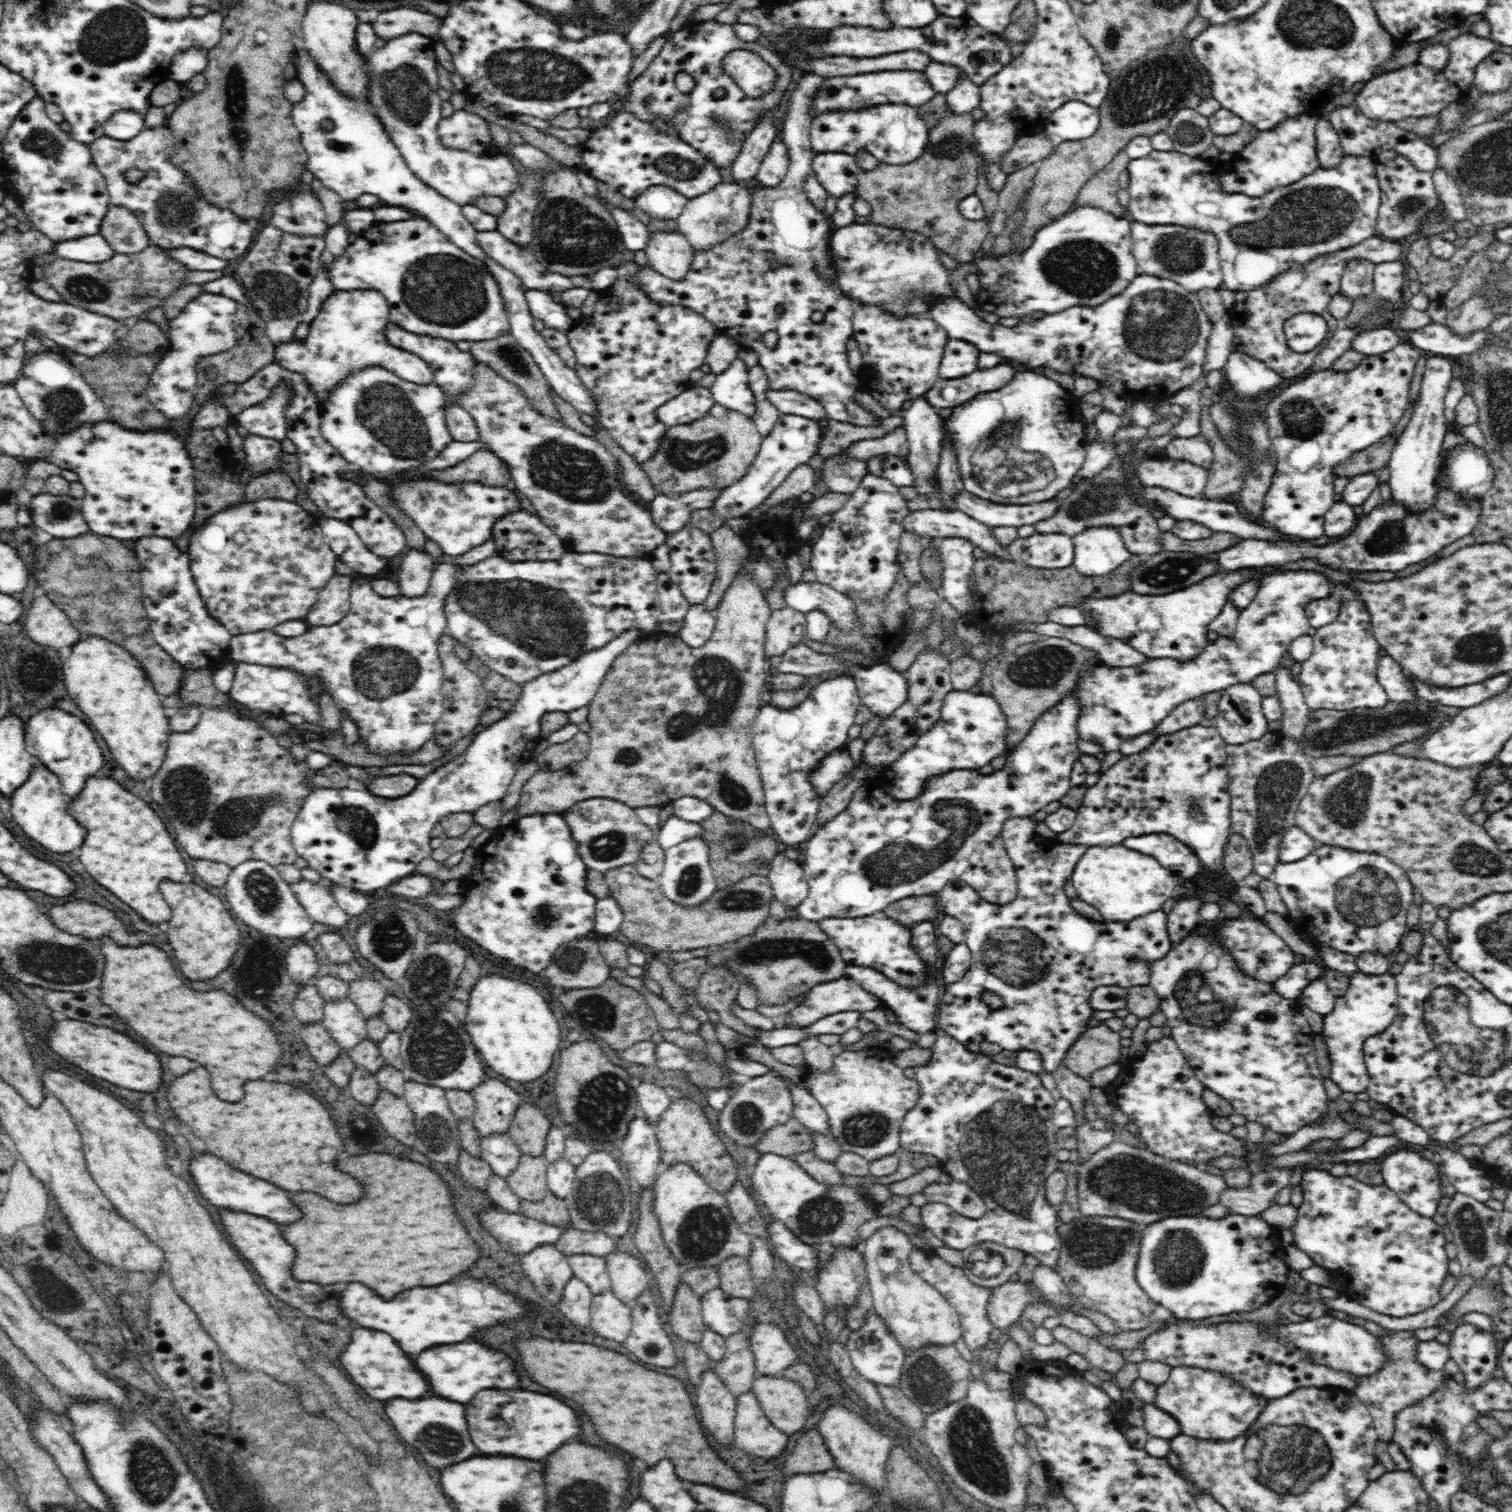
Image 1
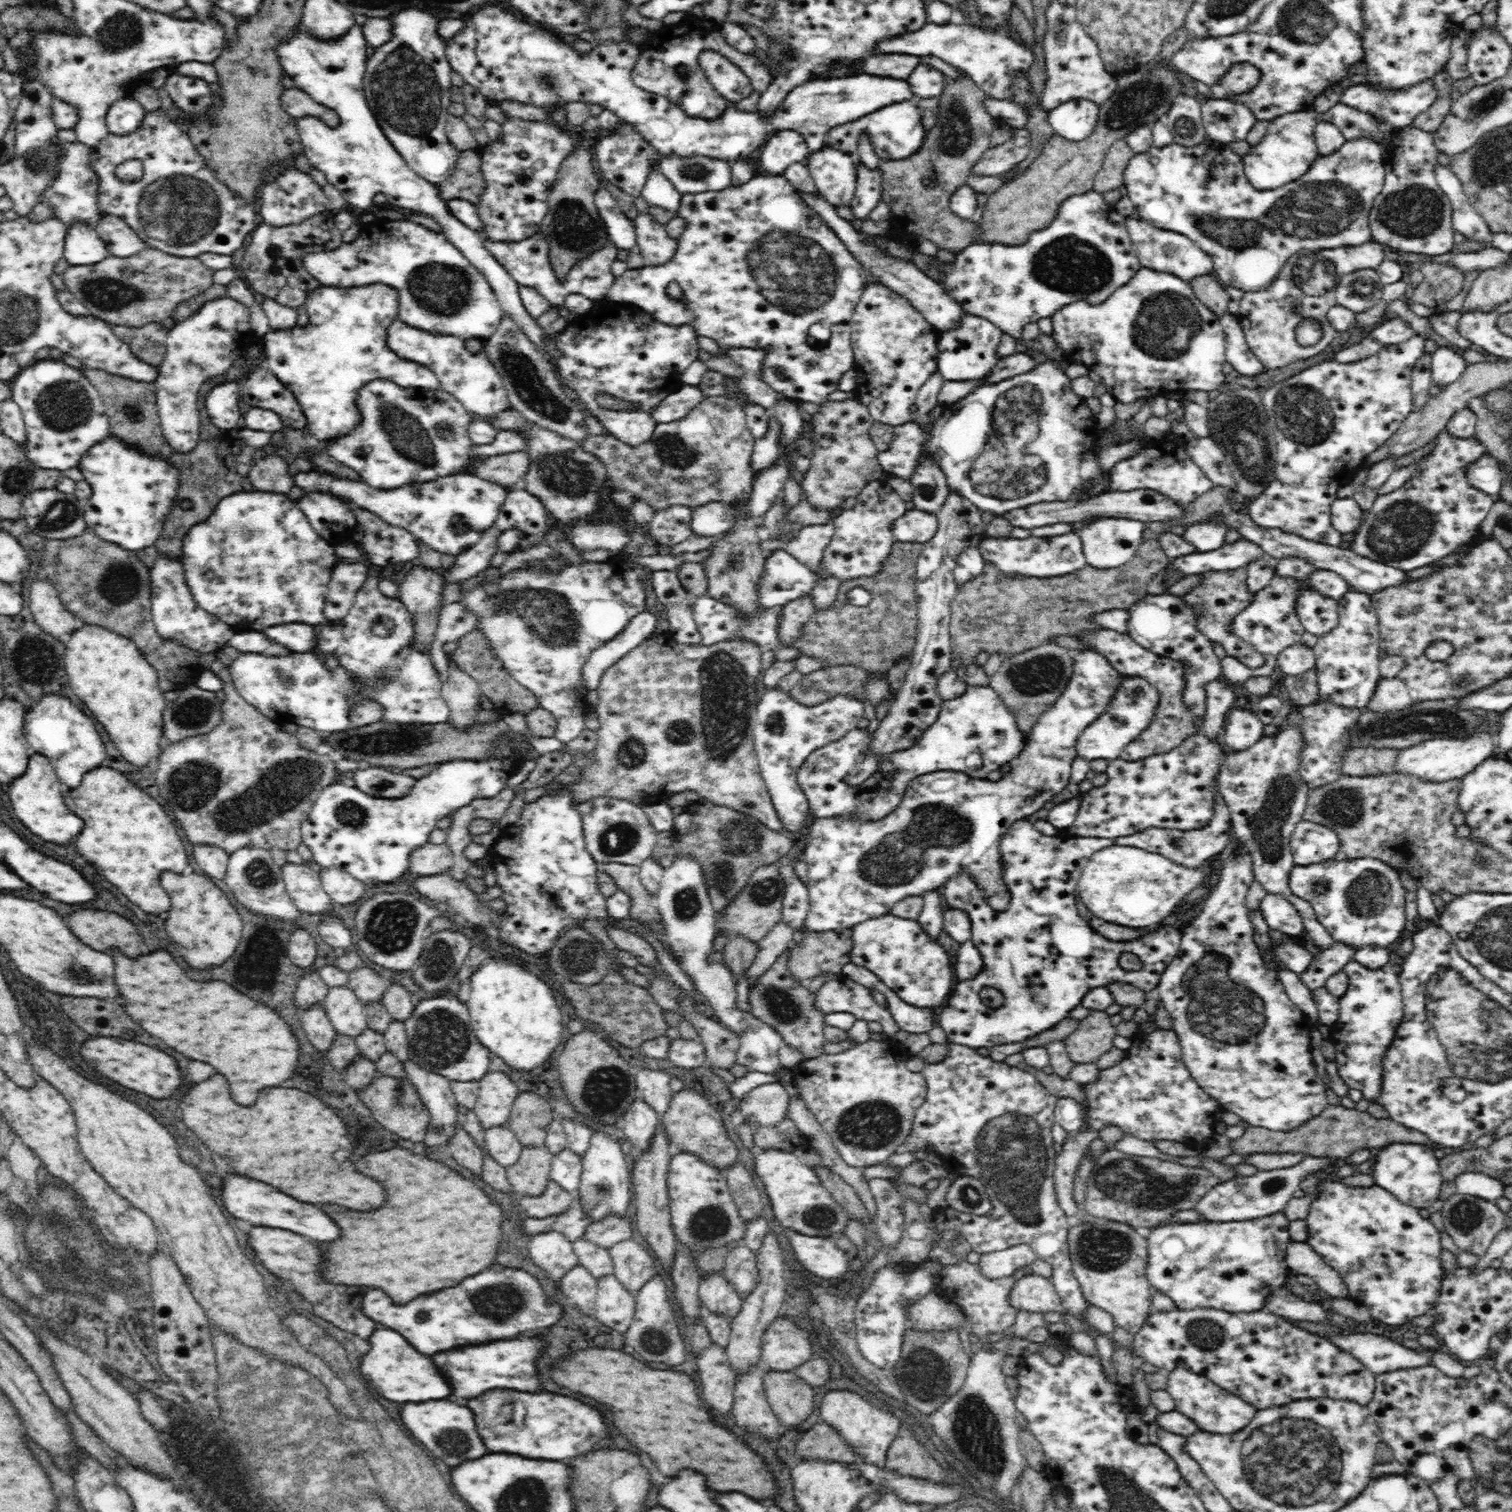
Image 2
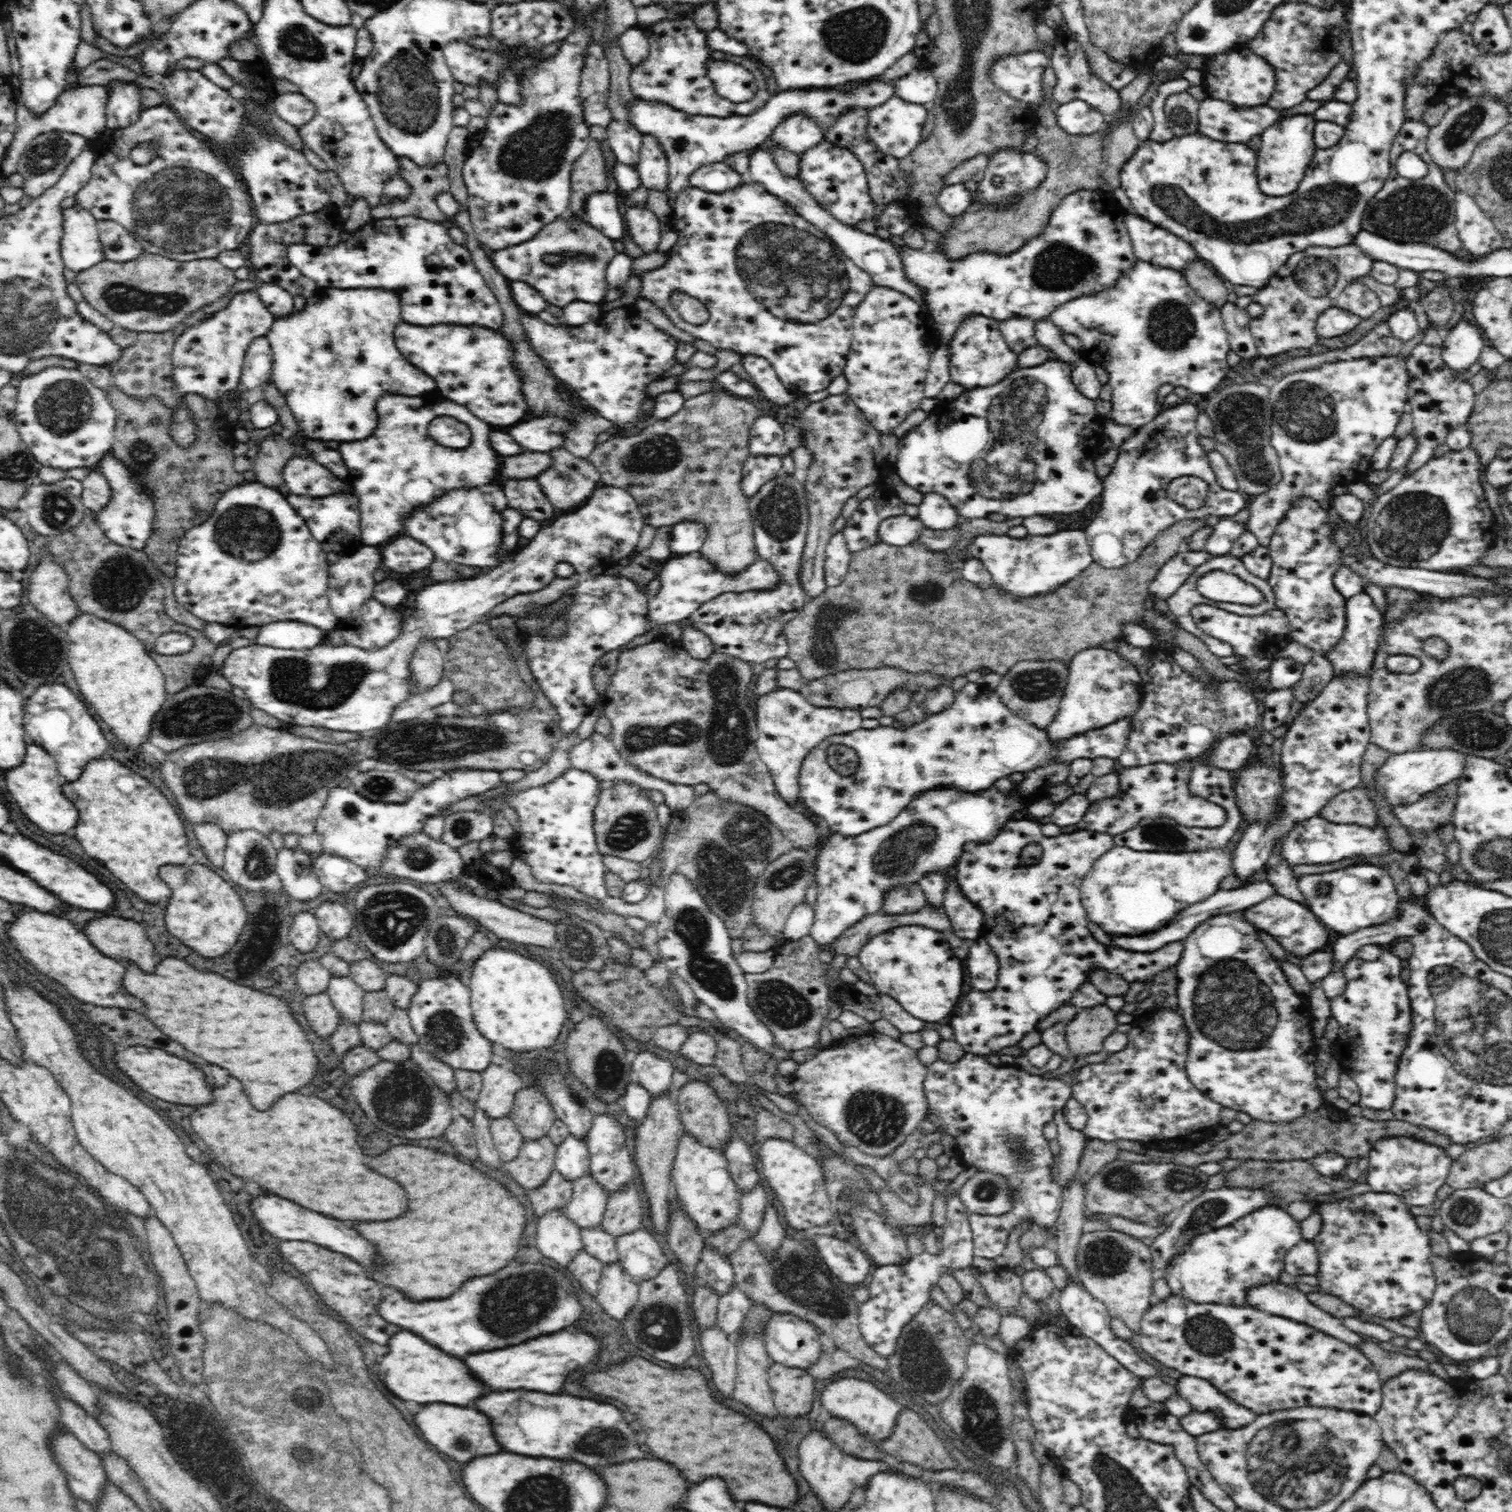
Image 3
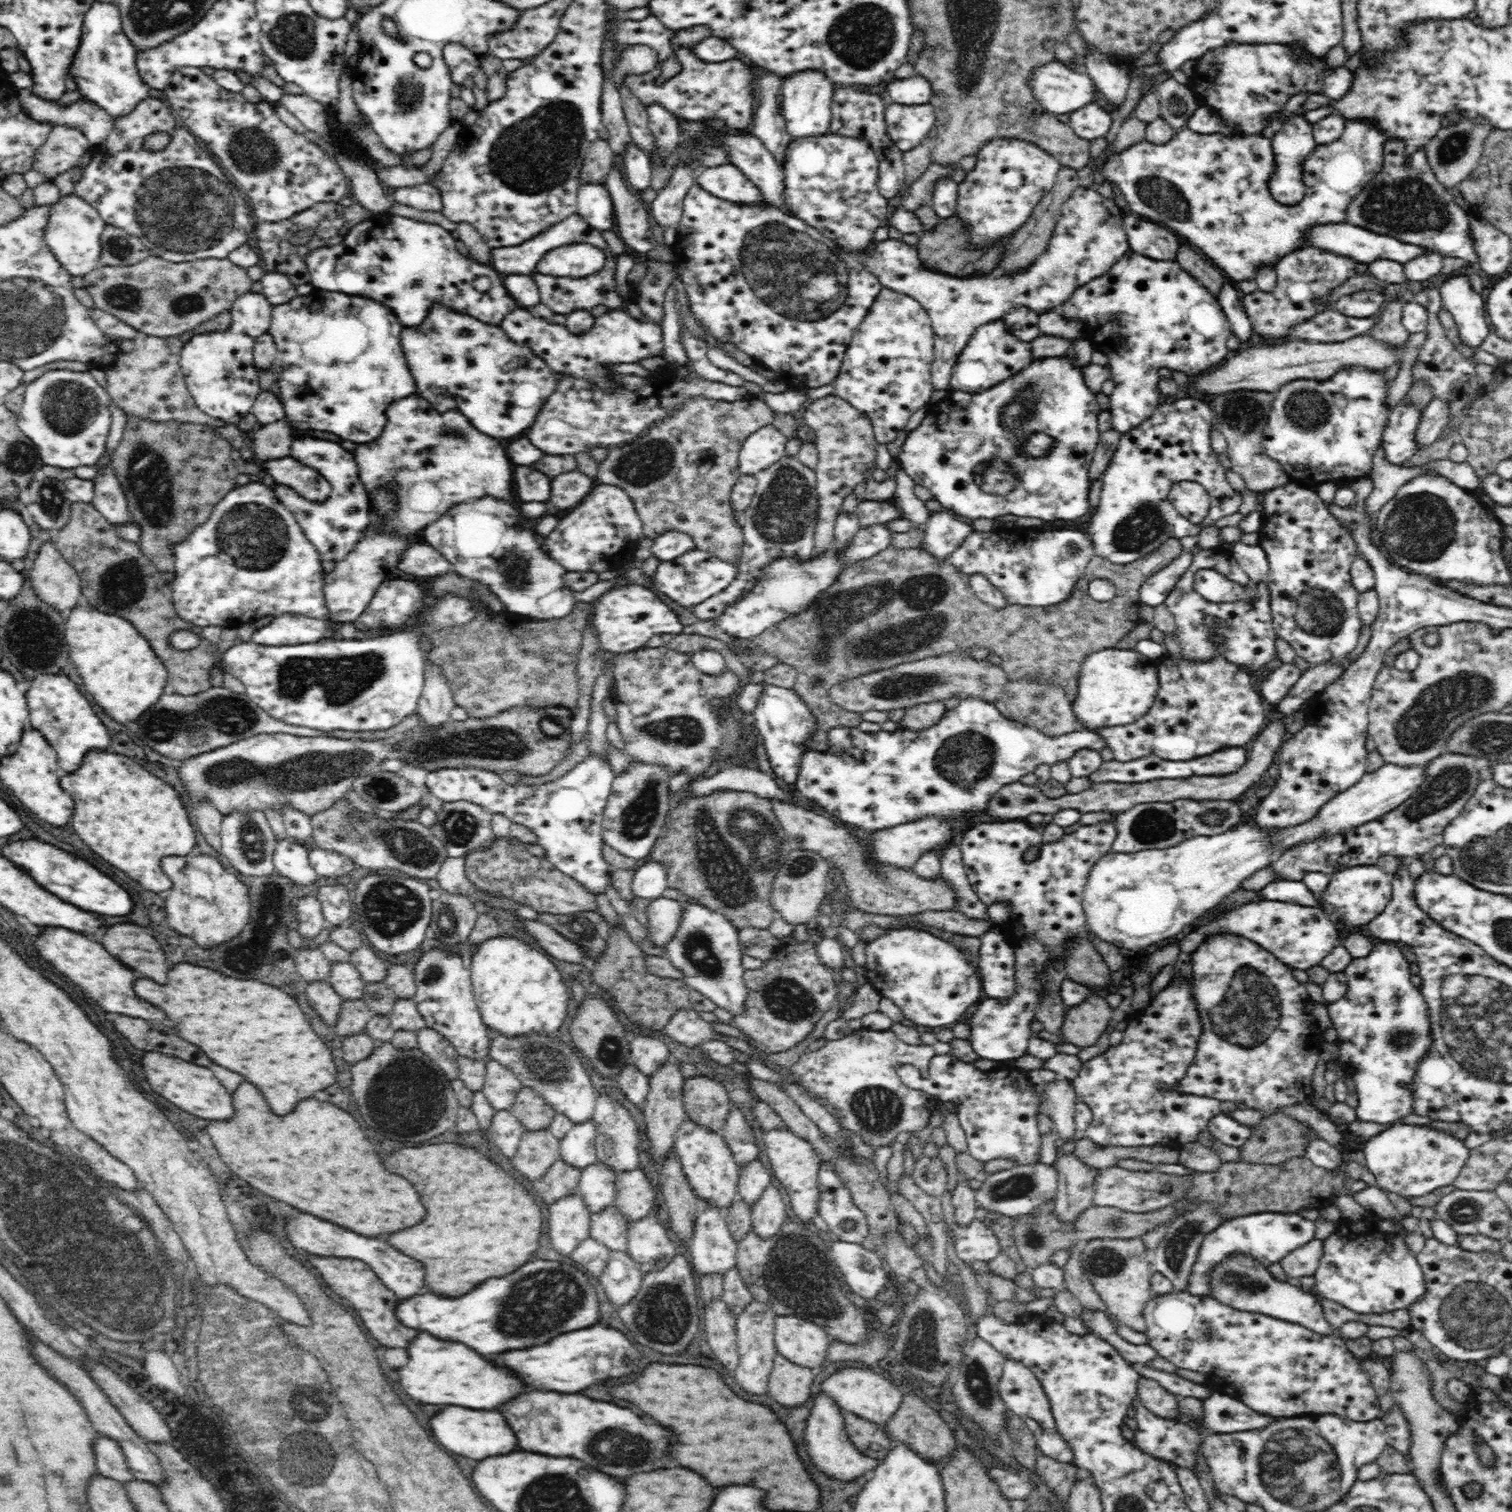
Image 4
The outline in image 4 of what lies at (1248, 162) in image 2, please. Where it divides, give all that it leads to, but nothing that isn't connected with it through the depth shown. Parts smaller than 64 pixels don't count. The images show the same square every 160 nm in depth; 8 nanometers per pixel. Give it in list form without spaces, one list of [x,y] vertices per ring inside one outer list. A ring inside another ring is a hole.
[[[1294,115],[1282,122],[1282,127],[1272,139],[1275,154],[1277,154],[1277,169],[1270,178],[1269,191],[1274,200],[1286,206],[1297,205],[1305,195],[1306,185],[1302,180],[1302,162],[1315,150],[1316,141],[1313,137],[1313,125],[1303,116]]]

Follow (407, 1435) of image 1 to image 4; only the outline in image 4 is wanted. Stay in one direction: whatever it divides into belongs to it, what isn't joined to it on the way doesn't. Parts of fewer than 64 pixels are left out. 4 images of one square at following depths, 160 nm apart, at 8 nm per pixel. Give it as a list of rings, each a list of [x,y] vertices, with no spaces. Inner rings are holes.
[[[446,1406],[444,1410],[440,1410],[438,1414],[432,1416],[430,1428],[434,1430],[434,1438],[438,1438],[440,1444],[444,1444],[448,1450],[452,1450],[460,1456],[466,1456],[466,1458],[482,1460],[488,1454],[508,1454],[508,1452],[516,1450],[516,1436],[500,1412]]]

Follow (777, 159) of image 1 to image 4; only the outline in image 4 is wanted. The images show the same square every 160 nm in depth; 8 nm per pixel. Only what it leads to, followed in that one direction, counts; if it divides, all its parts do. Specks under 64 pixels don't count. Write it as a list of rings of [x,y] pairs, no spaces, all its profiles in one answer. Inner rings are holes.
[[[804,70],[786,76],[780,90],[782,95],[781,113],[785,120],[786,130],[793,138],[806,138],[827,134],[831,123],[831,102],[834,92],[840,86],[828,81],[826,74],[818,70]]]

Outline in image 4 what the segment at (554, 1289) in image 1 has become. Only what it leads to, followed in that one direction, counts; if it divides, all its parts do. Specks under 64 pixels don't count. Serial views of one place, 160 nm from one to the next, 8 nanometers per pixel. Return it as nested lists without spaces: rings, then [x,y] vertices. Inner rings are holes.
[[[579,1194],[564,1196],[548,1208],[548,1238],[554,1250],[569,1256],[589,1237],[591,1212]]]

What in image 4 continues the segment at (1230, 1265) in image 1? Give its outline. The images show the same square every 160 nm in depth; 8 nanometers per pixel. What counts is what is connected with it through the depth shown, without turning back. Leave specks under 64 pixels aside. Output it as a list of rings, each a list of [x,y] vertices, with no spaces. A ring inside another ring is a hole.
[[[1297,1212],[1292,1214],[1256,1213],[1223,1221],[1201,1242],[1198,1260],[1188,1277],[1187,1292],[1192,1296],[1209,1296],[1209,1286],[1207,1286],[1205,1274],[1213,1264],[1222,1262],[1228,1255],[1248,1255],[1268,1268],[1271,1264],[1280,1263],[1282,1258],[1285,1258],[1295,1248],[1300,1248],[1306,1242],[1314,1239],[1315,1230],[1315,1221],[1307,1219]]]

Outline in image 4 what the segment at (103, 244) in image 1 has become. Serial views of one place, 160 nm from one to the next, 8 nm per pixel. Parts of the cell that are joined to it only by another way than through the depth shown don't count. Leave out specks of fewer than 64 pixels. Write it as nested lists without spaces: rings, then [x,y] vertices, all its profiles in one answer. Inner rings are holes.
[[[77,193],[62,197],[60,202],[50,205],[47,221],[41,230],[41,240],[50,252],[54,253],[58,262],[71,276],[84,276],[100,266],[101,234],[107,222],[93,207],[92,203]]]

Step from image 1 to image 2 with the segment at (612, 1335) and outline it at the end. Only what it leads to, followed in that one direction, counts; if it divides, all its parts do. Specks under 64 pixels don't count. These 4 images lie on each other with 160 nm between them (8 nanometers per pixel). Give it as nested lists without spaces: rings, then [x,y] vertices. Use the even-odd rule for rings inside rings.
[[[613,1274],[600,1278],[597,1285],[596,1320],[612,1330],[626,1332],[635,1313],[634,1294],[626,1290]]]

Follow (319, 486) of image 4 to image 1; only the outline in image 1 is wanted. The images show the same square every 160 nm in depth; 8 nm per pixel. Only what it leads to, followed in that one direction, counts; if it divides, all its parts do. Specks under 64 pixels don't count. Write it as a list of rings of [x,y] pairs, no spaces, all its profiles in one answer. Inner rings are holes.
[[[430,478],[402,480],[390,488],[393,502],[411,518],[422,533],[442,548],[444,557],[455,557],[485,544],[493,534],[493,527],[509,513],[519,512],[521,503],[506,487],[488,486],[484,482],[436,482]]]

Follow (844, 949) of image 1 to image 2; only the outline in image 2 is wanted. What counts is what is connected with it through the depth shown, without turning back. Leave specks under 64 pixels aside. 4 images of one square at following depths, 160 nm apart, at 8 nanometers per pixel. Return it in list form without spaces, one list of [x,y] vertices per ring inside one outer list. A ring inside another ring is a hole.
[[[887,915],[870,918],[852,927],[851,962],[871,970],[881,983],[907,1004],[939,1010],[957,982],[953,958],[930,938],[917,920]]]

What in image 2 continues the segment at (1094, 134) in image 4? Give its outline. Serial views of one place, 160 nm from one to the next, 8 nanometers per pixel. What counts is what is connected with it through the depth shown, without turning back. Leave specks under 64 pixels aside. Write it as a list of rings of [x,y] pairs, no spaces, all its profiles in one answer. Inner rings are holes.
[[[1075,99],[1047,111],[1054,132],[1067,141],[1081,141],[1094,132],[1099,105],[1087,99]]]

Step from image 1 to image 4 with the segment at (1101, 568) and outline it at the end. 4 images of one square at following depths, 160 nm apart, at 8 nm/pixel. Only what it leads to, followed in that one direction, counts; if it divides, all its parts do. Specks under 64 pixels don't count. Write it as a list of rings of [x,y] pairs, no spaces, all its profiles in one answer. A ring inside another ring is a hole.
[[[1189,396],[1177,399],[1171,404],[1159,404],[1151,412],[1150,418],[1144,419],[1138,426],[1122,433],[1118,446],[1101,478],[1100,504],[1095,508],[1096,512],[1087,517],[1090,524],[1085,531],[1090,536],[1097,556],[1116,565],[1126,565],[1152,553],[1170,538],[1180,541],[1186,536],[1196,536],[1200,528],[1214,525],[1222,517],[1239,512],[1243,494],[1230,486],[1225,468],[1218,461],[1217,452],[1214,452],[1211,445],[1214,429],[1216,429],[1216,415],[1212,407],[1200,400],[1192,400],[1192,396]],[[1182,481],[1197,482],[1210,496],[1209,513],[1198,527],[1189,522],[1186,517],[1181,516],[1168,500],[1172,485]]]

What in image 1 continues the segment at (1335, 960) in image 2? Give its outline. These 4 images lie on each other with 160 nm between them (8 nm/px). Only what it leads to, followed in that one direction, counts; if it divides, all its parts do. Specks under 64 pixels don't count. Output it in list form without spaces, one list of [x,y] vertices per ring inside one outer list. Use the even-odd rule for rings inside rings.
[[[1300,959],[1287,974],[1284,974],[1282,978],[1274,982],[1274,991],[1278,992],[1278,995],[1282,995],[1284,998],[1290,998],[1290,1000],[1297,1000],[1301,997],[1302,992],[1306,986],[1309,986],[1312,980],[1322,976],[1326,973],[1324,967],[1316,965],[1311,960]]]

